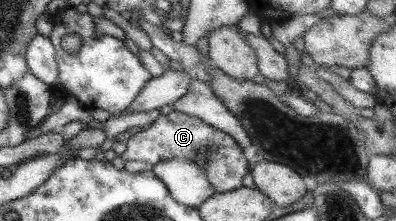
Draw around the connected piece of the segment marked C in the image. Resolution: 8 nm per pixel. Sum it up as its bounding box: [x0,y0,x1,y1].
[120,111,252,193]

